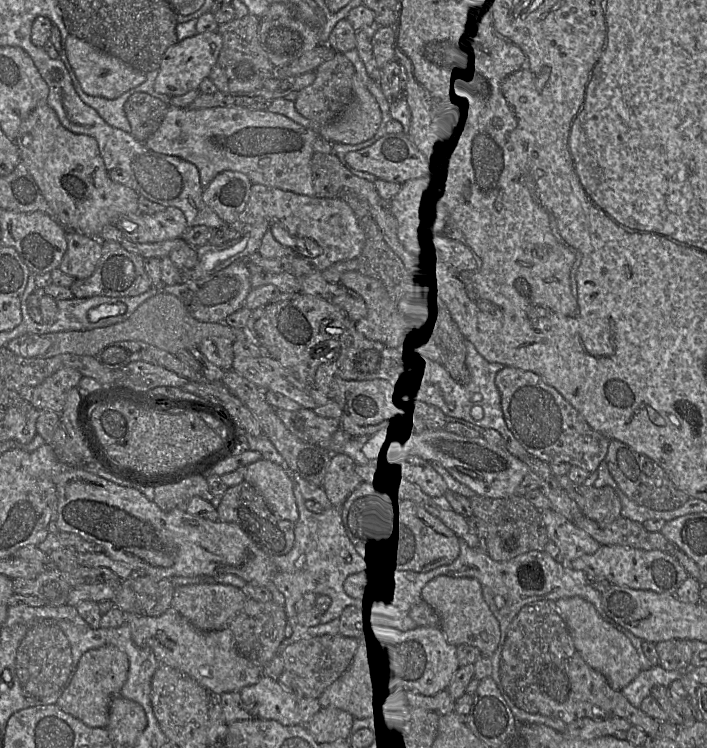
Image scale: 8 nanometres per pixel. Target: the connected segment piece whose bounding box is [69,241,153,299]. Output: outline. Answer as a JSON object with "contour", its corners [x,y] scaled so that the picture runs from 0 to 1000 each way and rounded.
{"contour":[[[141,322],[144,342],[133,365],[122,373],[107,373],[98,384],[106,398],[129,397],[190,397],[197,396],[216,384],[204,358],[204,345],[181,337],[164,324]]]}

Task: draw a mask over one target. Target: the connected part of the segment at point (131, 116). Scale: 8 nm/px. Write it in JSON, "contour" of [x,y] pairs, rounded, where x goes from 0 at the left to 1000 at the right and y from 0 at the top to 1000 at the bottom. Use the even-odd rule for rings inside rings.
{"contour":[[[207,124],[187,127],[175,140],[178,156],[185,168],[185,180],[205,193],[228,167],[239,142]]]}

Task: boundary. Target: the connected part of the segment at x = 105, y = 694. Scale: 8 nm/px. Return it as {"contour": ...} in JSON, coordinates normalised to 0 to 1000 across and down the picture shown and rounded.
{"contour":[[[160,862],[124,869],[115,877],[79,943],[123,971],[149,973],[156,941],[163,930],[170,929],[170,922],[180,908],[181,894],[180,876]]]}

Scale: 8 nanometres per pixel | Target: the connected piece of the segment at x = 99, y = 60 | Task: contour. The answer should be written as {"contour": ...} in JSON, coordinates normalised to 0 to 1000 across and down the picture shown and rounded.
{"contour":[[[100,45],[96,47],[92,61],[96,82],[123,127],[164,132],[207,108],[208,98],[192,94]]]}

